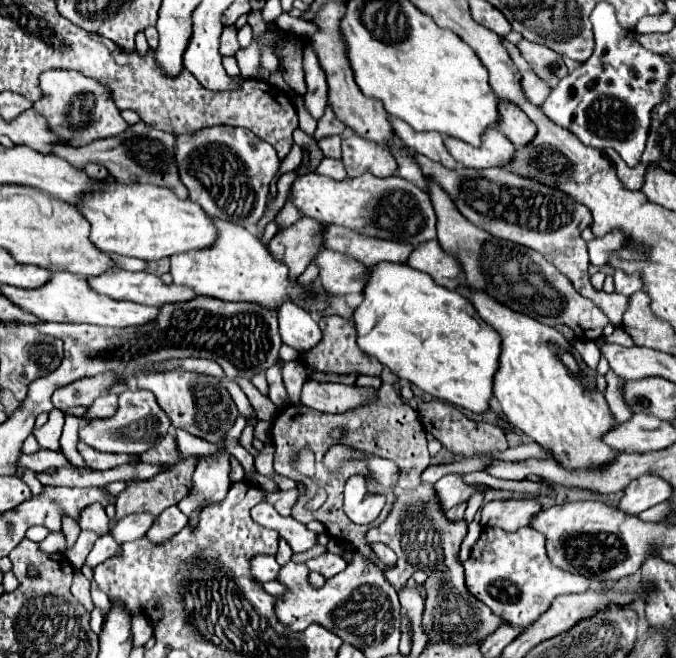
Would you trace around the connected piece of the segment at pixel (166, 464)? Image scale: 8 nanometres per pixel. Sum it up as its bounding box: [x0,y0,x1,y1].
[116,434,200,520]

